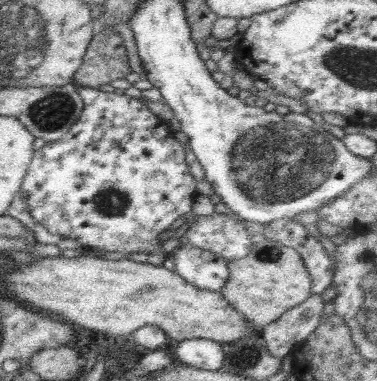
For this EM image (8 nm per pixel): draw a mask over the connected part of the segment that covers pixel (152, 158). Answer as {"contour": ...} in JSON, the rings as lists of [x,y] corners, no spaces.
{"contour":[[[77,87],[78,94],[81,96],[82,102],[84,103],[84,110],[81,117],[75,124],[72,124],[72,128],[63,136],[60,140],[54,142],[47,142],[40,150],[35,150],[33,158],[27,167],[27,172],[23,183],[21,183],[21,198],[23,202],[27,204],[29,214],[33,218],[35,224],[41,224],[43,228],[47,228],[51,234],[59,234],[63,238],[73,238],[77,240],[86,249],[101,250],[109,252],[144,252],[149,254],[166,255],[165,252],[161,251],[161,234],[164,230],[174,228],[179,223],[189,221],[191,223],[190,228],[186,231],[187,238],[184,239],[185,245],[189,248],[193,246],[201,248],[201,250],[209,250],[213,254],[219,254],[226,261],[227,260],[241,260],[245,258],[247,254],[252,250],[256,239],[251,237],[248,223],[243,222],[235,214],[217,214],[207,217],[193,216],[193,204],[195,196],[198,195],[196,189],[196,183],[191,172],[189,172],[189,166],[187,166],[186,152],[183,149],[183,145],[180,144],[174,137],[174,133],[169,128],[169,123],[155,116],[151,110],[137,100],[130,99],[129,96],[124,95],[121,91],[114,92],[101,92],[101,90],[95,88],[82,88]]]}

